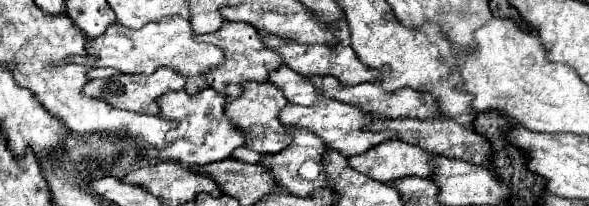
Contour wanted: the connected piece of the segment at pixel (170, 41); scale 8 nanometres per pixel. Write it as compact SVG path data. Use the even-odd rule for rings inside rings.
M179 16L161 18L157 22L145 24L141 30L131 30L121 24L111 24L103 36L87 38L85 56L73 56L71 62L87 64L91 68L115 68L123 74L153 74L157 68L171 68L185 78L185 92L201 92L207 88L203 72L211 66L219 66L223 62L223 50L213 44L203 44L193 40L189 20Z

